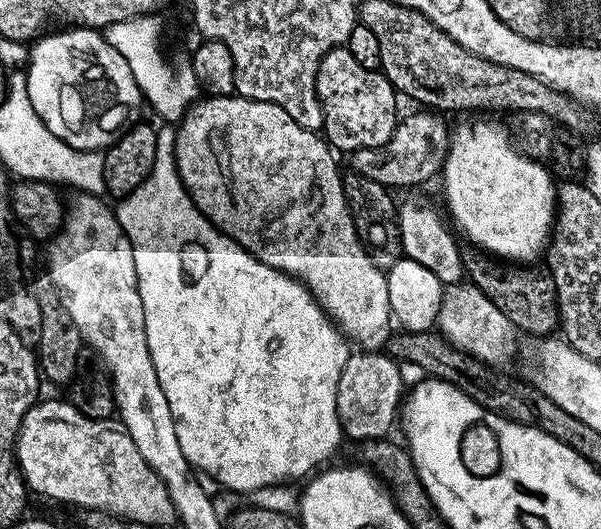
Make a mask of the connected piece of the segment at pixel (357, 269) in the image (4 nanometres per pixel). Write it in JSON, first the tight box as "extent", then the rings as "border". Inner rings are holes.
{"extent":[174,95,392,351],"border":[[[239,95],[197,100],[175,132],[174,164],[178,176],[206,219],[258,260],[306,284],[347,340],[358,342],[363,351],[377,351],[385,348],[392,334],[386,271],[370,260],[358,235],[332,154],[330,145],[317,132],[296,124],[280,105]]]}

